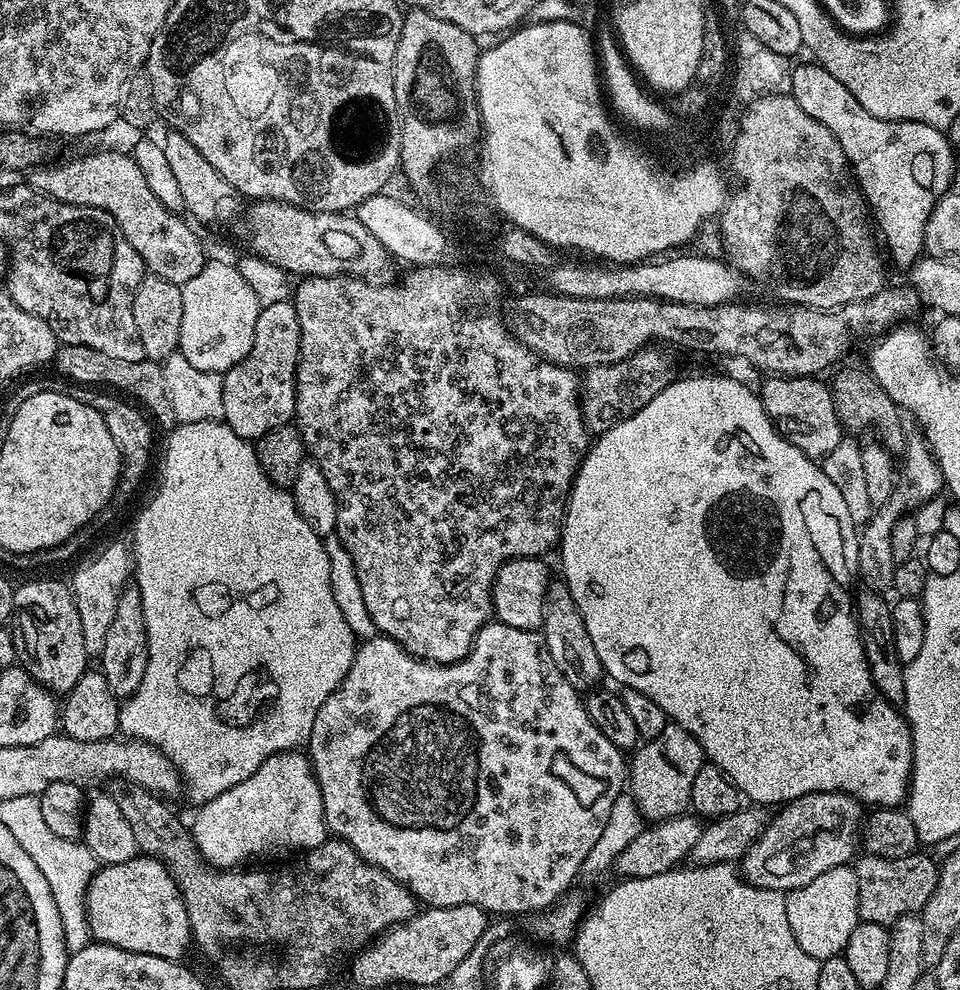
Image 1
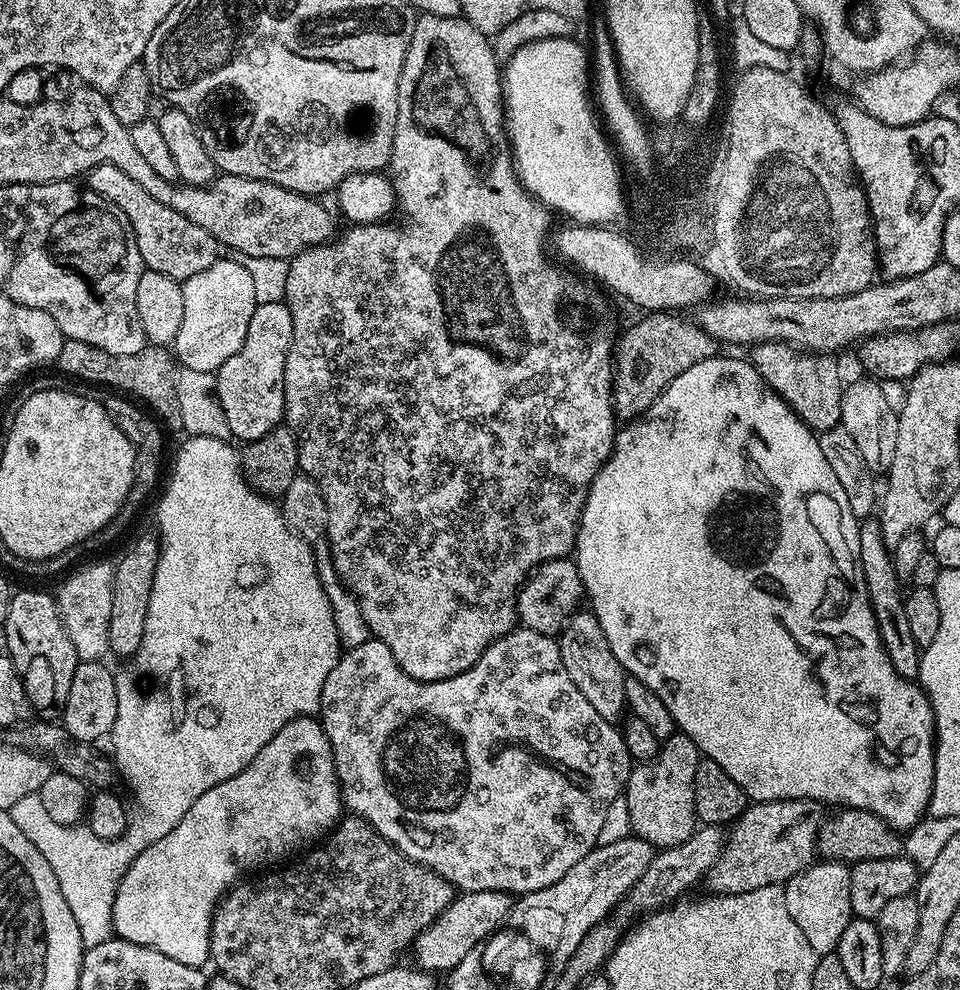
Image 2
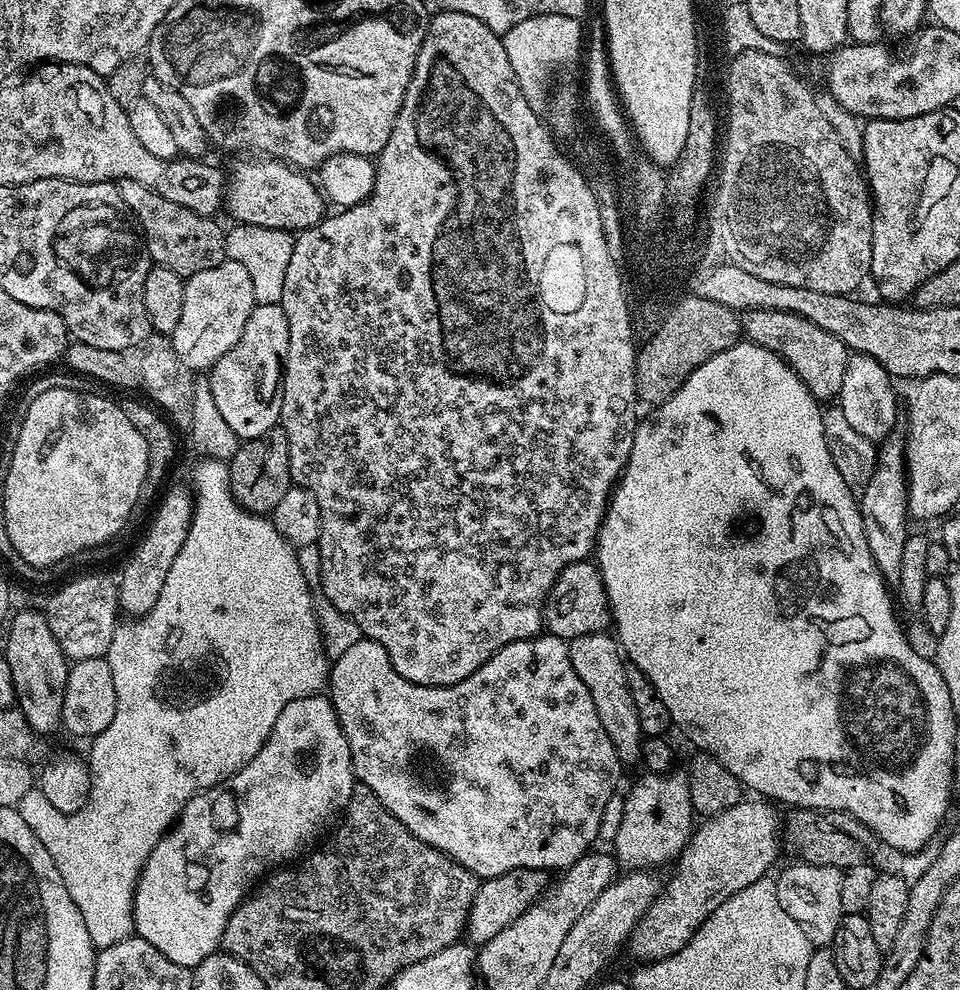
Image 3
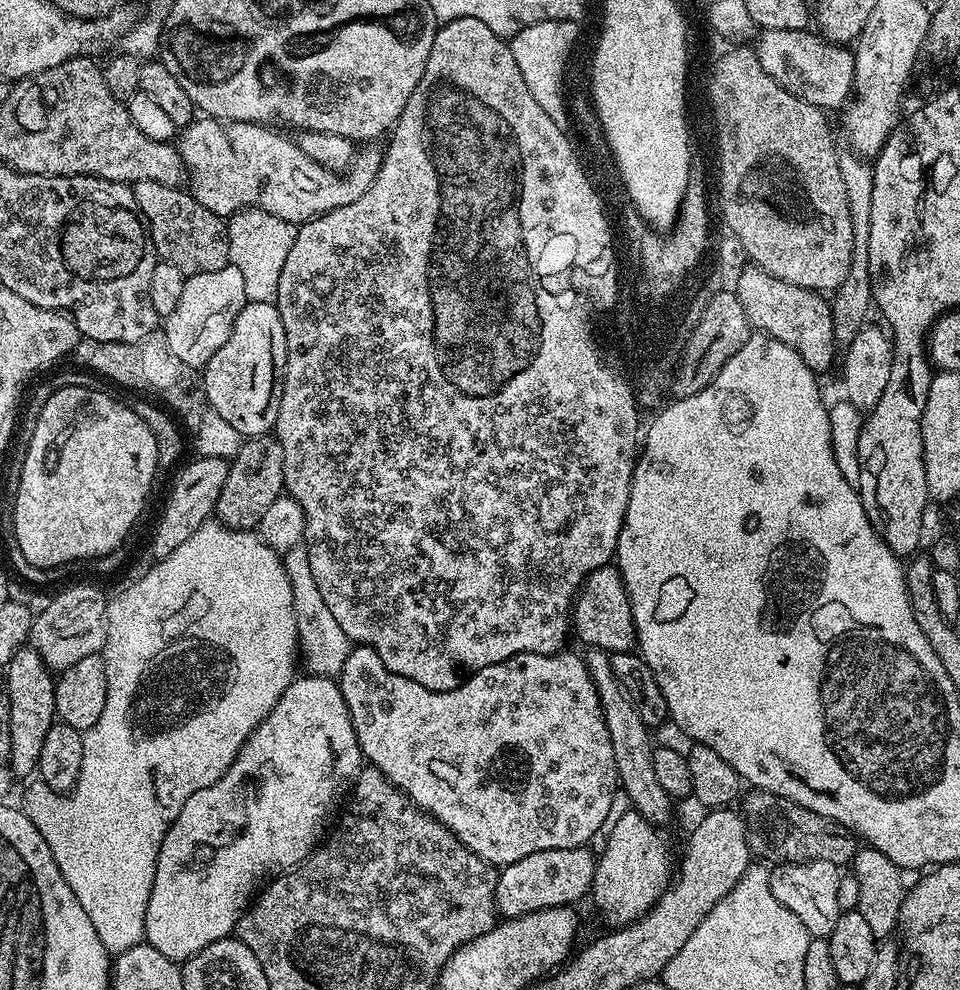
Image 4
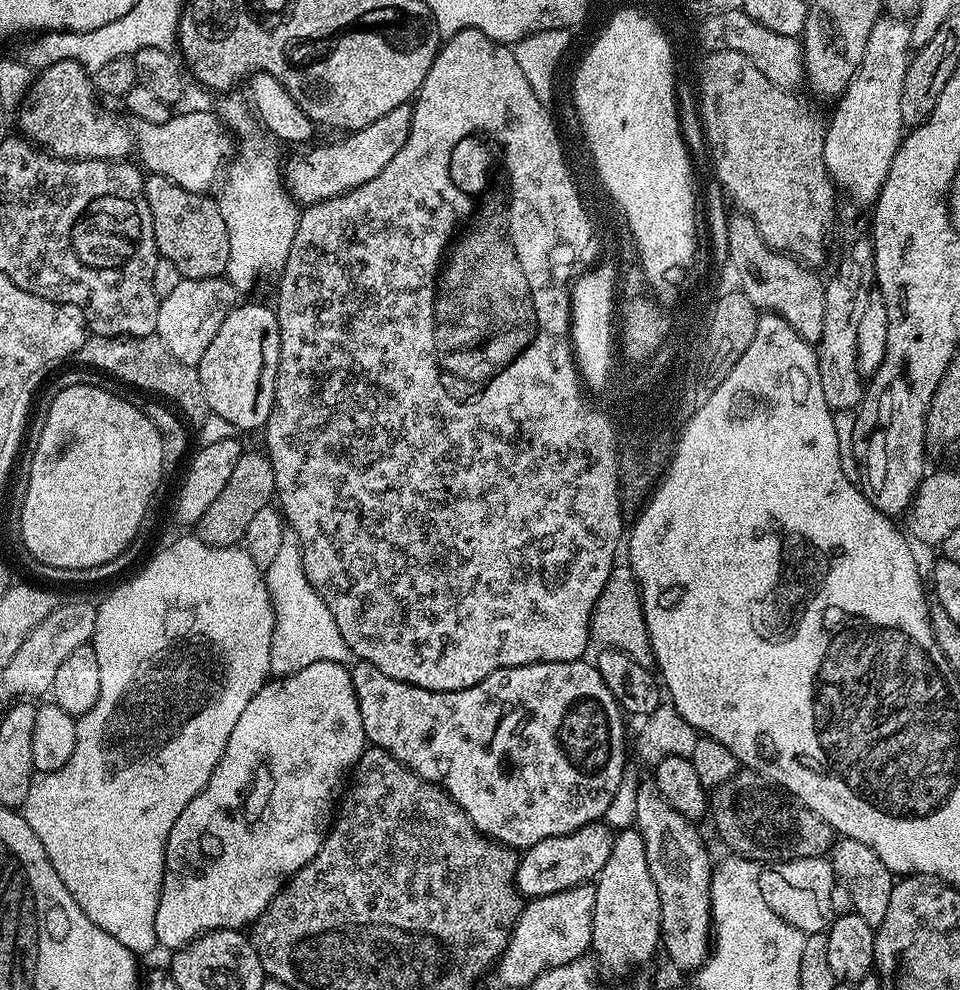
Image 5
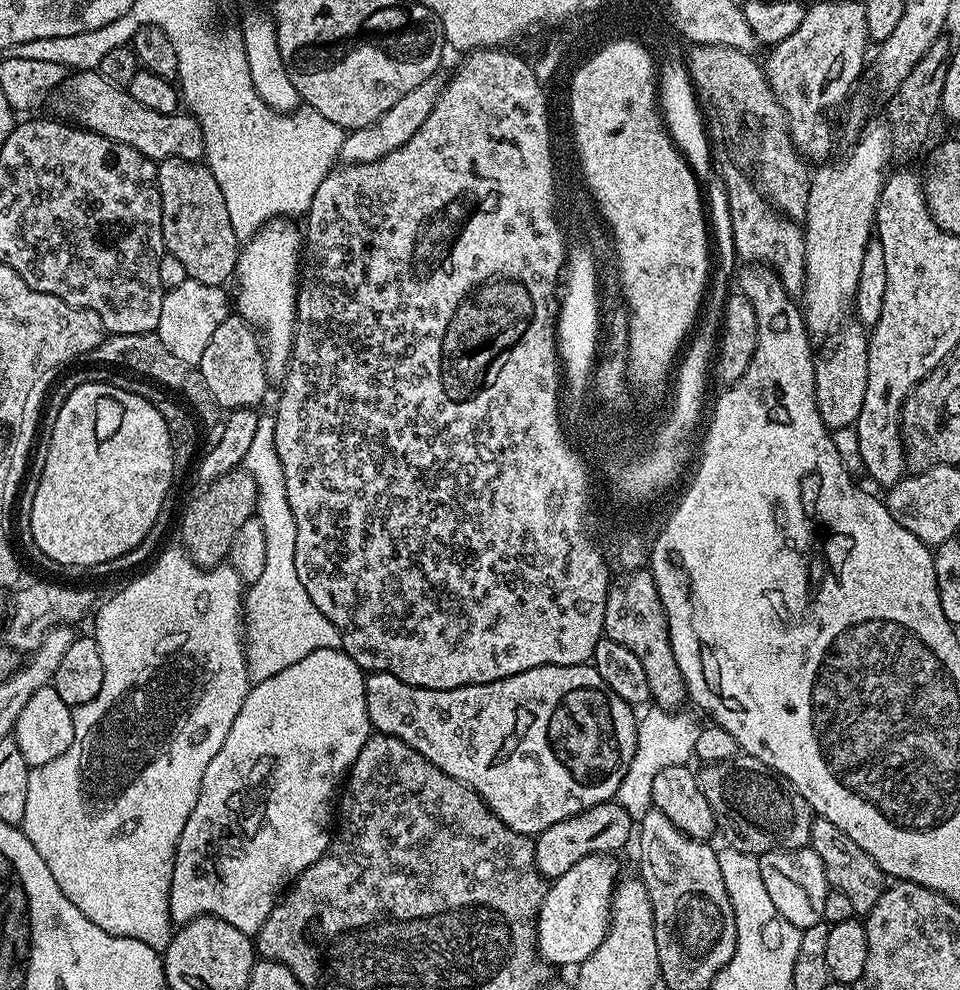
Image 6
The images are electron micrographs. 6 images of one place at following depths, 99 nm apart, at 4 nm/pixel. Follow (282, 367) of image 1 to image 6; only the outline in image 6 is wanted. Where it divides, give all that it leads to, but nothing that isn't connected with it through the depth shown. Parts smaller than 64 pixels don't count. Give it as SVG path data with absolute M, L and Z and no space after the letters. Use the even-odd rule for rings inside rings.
M229 314L226 322L214 330L214 338L210 338L210 346L206 346L206 354L202 354L198 367L202 378L206 378L206 386L210 386L210 394L214 394L221 409L256 408L268 392L270 377L264 365L261 337L239 314Z

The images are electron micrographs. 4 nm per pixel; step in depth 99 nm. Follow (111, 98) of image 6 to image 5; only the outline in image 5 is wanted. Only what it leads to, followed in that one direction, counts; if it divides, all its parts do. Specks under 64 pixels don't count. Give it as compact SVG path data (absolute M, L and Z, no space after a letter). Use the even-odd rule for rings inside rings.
M215 111L212 112L184 112L181 116L180 113L174 114L166 122L136 120L131 129L138 156L140 152L139 163L149 173L170 178L170 182L186 190L207 193L208 187L216 179L216 183L221 179L226 161L234 152L233 133L223 119Z

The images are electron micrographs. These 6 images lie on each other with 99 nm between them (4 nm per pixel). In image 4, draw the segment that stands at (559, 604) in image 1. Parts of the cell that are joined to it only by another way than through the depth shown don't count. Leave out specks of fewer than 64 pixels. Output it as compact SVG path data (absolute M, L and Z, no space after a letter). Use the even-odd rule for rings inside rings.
M588 648L583 653L583 658L590 678L598 690L598 702L606 718L606 730L610 730L619 787L629 796L631 807L636 812L642 814L651 824L664 826L672 816L674 800L666 790L662 790L658 777L654 775L653 733L646 726L646 722L642 722L642 714L638 714L634 702L630 702L630 694L626 694L622 682L618 682L611 655L600 648Z

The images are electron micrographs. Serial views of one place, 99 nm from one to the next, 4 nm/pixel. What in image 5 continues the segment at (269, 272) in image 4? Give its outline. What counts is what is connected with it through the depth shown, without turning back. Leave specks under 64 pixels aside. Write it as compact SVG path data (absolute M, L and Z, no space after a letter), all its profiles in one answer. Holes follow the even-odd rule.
M252 136L241 148L239 145L238 155L227 165L222 180L224 189L218 195L222 222L226 222L226 235L230 238L225 277L242 296L253 290L263 274L276 274L284 267L301 214L301 209L282 183L282 156L280 160L276 144L264 136Z

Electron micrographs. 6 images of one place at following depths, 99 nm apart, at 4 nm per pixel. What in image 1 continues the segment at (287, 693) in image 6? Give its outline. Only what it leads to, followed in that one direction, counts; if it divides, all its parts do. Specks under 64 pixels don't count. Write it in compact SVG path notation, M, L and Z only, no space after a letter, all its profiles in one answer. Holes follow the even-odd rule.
M303 751L279 752L262 762L246 782L230 786L218 798L199 805L196 821L191 821L192 837L205 860L213 868L232 870L255 856L275 852L299 853L317 848L329 835L324 823L322 790L312 772L312 762ZM138 854L130 862L101 867L88 883L88 892L84 895L84 912L88 915L91 939L101 944L113 944L122 950L179 961L185 959L188 947L191 949L194 944L190 918L186 914L180 888L168 872L167 866L152 856Z

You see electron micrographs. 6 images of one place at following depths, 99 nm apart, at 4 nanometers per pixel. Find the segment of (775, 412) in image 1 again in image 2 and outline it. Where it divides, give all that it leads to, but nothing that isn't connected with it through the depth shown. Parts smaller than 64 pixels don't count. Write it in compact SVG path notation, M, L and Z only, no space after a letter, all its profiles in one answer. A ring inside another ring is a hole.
M777 340L753 344L750 352L750 363L758 370L758 374L762 374L764 381L772 385L792 407L800 421L817 433L840 424L846 384L840 381L840 368L836 365L835 355L801 350Z

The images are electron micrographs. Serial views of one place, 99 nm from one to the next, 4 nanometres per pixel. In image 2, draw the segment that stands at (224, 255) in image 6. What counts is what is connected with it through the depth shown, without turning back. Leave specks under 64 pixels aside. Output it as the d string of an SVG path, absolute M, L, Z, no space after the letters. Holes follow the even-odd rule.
M99 164L86 174L86 187L102 198L109 200L126 218L130 218L130 226L134 234L134 242L138 242L138 254L142 254L142 262L149 272L166 274L181 282L189 280L194 274L202 274L221 255L221 245L210 234L210 230L202 230L202 226L194 226L190 218L178 214L170 206L158 202L158 198L150 198L130 174L118 170L113 164Z

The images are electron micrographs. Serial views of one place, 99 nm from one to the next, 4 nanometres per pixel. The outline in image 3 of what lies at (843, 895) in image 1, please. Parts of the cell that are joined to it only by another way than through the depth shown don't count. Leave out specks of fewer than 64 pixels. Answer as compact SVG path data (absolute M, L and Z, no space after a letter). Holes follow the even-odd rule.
M792 862L789 868L784 868L780 876L775 877L778 902L782 902L782 910L802 926L813 946L831 945L834 934L844 917L845 910L842 906L842 878L843 871L830 866L814 866L803 862Z

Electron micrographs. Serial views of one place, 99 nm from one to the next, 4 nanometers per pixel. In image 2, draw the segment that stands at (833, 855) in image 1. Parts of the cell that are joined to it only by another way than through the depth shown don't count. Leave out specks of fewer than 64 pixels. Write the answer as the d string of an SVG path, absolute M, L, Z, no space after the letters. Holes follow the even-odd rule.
M761 800L752 802L727 829L720 856L710 866L706 883L712 894L746 894L771 884L783 885L817 855L816 832L822 823L821 805L814 800Z

